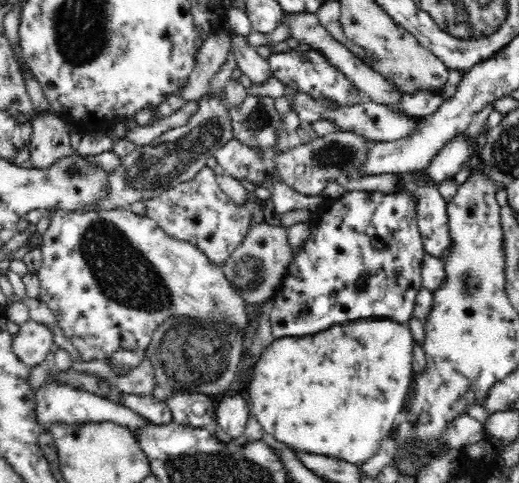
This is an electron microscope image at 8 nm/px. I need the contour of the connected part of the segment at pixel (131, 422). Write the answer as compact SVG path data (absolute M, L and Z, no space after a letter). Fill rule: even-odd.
M56 380L46 382L45 385L42 385L36 391L36 395L38 401L38 421L41 422L41 426L46 430L48 426L53 423L82 425L108 420L125 426L130 431L134 431L136 428L142 428L142 424L146 422L145 419L136 412L129 410L127 407L119 407L116 404L111 404L110 400L104 396L99 396L96 393L91 393L82 388L76 389L70 384L57 382Z

